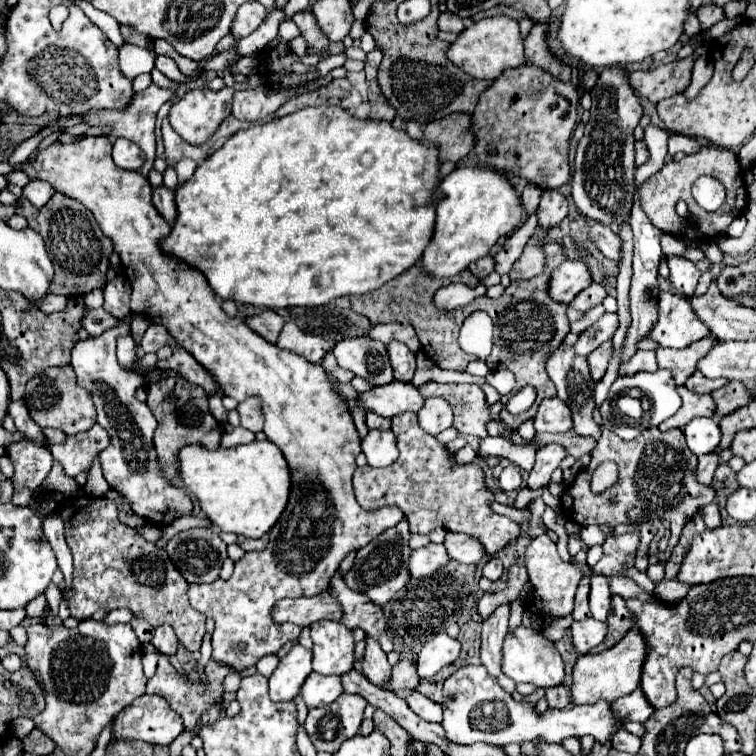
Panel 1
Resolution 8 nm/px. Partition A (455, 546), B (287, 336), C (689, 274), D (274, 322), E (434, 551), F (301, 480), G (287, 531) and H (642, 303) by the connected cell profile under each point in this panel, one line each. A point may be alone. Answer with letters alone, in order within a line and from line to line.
A
B
C
D
E
F G
H

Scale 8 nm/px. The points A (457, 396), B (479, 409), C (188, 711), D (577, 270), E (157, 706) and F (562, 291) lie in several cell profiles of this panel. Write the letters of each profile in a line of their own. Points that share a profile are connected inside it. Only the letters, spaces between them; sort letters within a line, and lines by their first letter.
A B
C
D F
E

